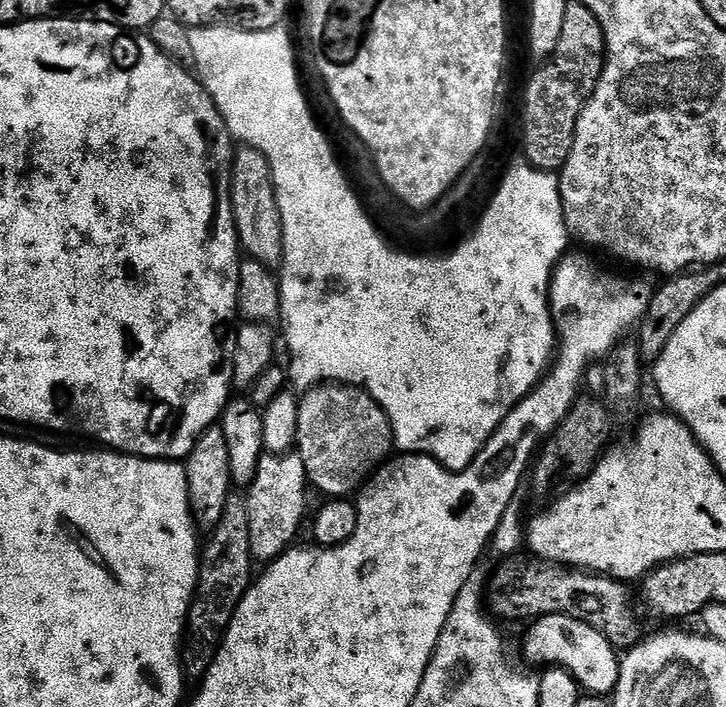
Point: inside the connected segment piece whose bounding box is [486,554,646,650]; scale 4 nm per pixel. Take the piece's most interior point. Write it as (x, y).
(518, 589)

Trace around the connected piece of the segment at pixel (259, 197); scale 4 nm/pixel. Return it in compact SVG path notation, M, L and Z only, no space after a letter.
M240 146L235 149L232 158L230 198L236 233L240 235L243 251L251 259L263 264L279 265L284 258L282 214L278 214L278 198L272 185L272 171L264 155L256 148Z

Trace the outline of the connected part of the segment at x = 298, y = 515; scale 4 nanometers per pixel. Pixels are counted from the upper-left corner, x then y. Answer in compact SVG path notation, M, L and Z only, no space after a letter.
M299 451L270 452L260 459L258 474L254 474L254 482L246 489L246 515L250 517L250 550L253 561L276 560L297 543L296 535L303 524L305 527L309 515L309 488L306 462L302 462Z

